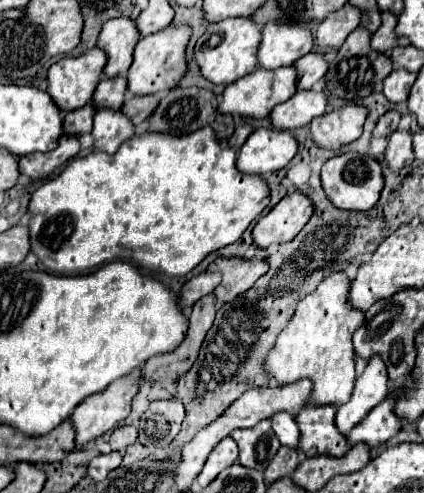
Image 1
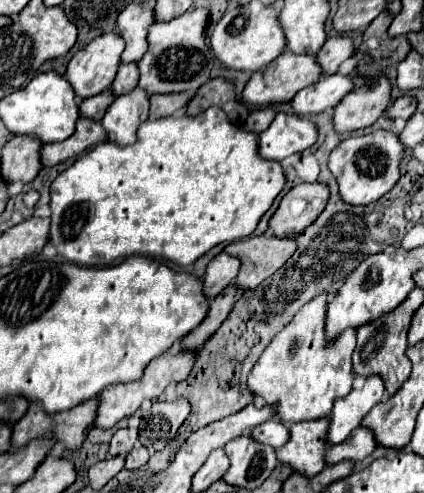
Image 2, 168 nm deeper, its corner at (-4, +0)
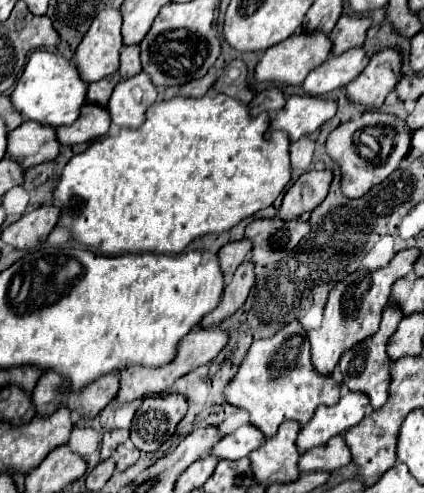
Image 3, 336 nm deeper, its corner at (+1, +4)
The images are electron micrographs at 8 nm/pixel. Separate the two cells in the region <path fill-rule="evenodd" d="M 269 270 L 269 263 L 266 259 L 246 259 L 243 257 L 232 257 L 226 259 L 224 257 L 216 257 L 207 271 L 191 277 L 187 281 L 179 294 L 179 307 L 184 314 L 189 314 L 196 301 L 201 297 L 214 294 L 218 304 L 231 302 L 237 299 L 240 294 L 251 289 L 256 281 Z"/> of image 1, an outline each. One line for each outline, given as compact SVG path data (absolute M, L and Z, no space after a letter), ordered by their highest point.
M222 256L216 257L207 269L207 271L218 271L222 274L222 281L213 292L218 304L237 299L240 294L251 289L268 270L269 263L266 259L243 257L226 259Z
M204 271L187 281L179 294L179 307L184 314L189 314L196 301L201 297L213 294L222 281L222 274L218 271Z

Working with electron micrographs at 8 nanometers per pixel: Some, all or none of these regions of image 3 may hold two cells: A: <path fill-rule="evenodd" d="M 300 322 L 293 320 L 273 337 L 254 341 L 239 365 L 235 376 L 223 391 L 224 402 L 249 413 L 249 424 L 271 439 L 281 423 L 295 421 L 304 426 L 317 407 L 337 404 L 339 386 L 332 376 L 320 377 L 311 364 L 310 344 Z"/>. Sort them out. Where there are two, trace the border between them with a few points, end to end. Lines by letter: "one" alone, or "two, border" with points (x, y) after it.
A: one

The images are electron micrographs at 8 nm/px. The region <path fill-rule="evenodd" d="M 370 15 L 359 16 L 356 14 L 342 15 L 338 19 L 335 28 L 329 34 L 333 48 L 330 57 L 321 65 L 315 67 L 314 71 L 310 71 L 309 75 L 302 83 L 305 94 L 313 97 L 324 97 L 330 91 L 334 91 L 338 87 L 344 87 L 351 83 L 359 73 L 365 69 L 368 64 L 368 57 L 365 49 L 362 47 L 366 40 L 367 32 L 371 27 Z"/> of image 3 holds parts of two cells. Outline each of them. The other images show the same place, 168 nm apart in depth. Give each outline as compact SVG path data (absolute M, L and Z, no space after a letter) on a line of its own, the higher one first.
M343 14L338 19L335 28L331 33L328 33L333 45L331 54L341 55L341 53L349 51L349 49L362 47L371 25L370 15Z
M363 47L344 51L341 55L330 54L321 65L310 71L302 83L305 94L313 97L324 97L338 87L351 83L368 64L368 57Z

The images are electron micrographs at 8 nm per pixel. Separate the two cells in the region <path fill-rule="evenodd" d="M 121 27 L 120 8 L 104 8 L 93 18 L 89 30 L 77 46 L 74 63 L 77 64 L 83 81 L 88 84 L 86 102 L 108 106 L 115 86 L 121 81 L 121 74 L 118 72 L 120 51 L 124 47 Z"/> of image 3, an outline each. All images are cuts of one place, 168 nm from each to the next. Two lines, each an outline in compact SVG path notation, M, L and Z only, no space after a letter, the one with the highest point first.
M104 8L93 18L74 56L74 63L87 84L118 72L120 51L124 47L121 27L120 8Z
M116 72L112 73L112 75L107 75L107 78L88 84L86 102L108 106L111 94L120 81L121 74Z

